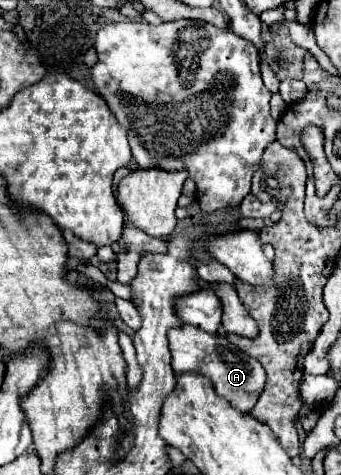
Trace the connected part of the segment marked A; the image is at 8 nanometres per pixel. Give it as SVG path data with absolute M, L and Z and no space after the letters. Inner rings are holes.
M183 324L169 332L169 348L173 356L171 366L177 376L183 372L197 372L211 378L217 394L227 398L231 406L241 412L249 412L257 404L265 386L265 370L253 356L247 356L237 346L229 344L223 334L209 334L191 324Z

